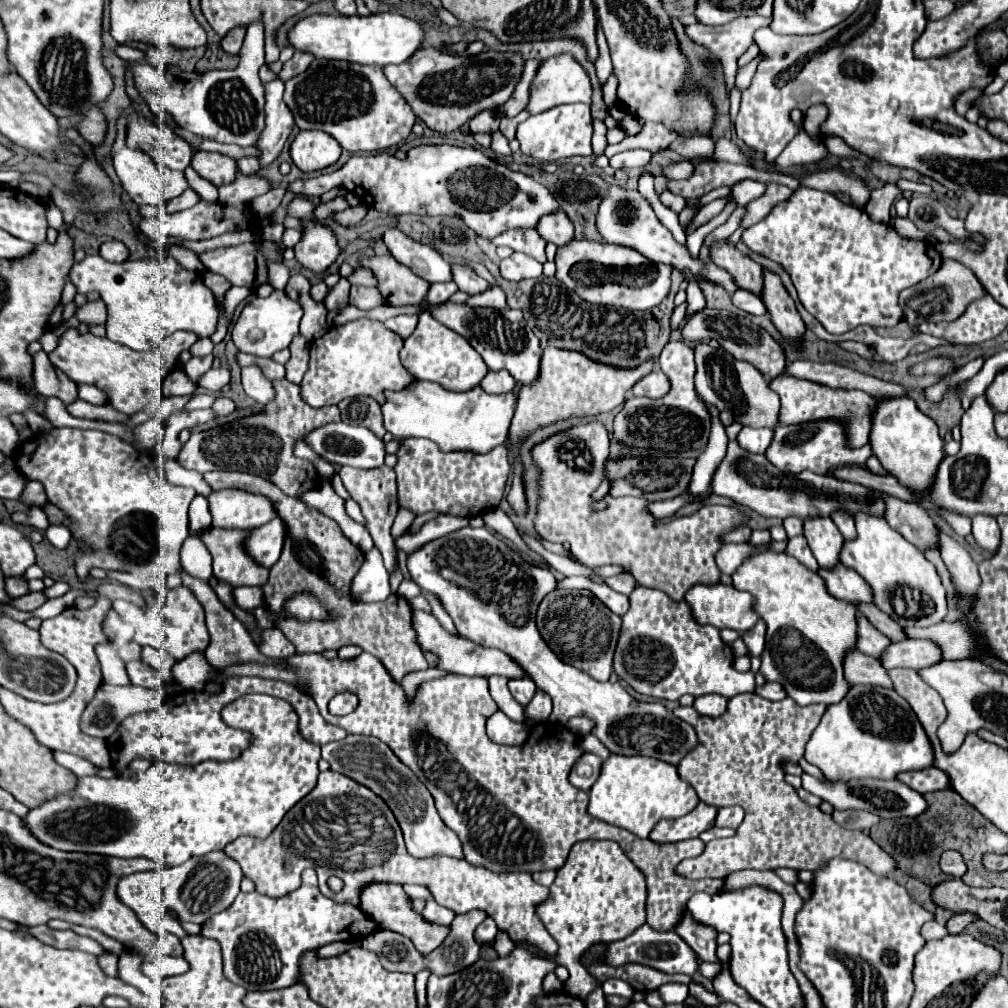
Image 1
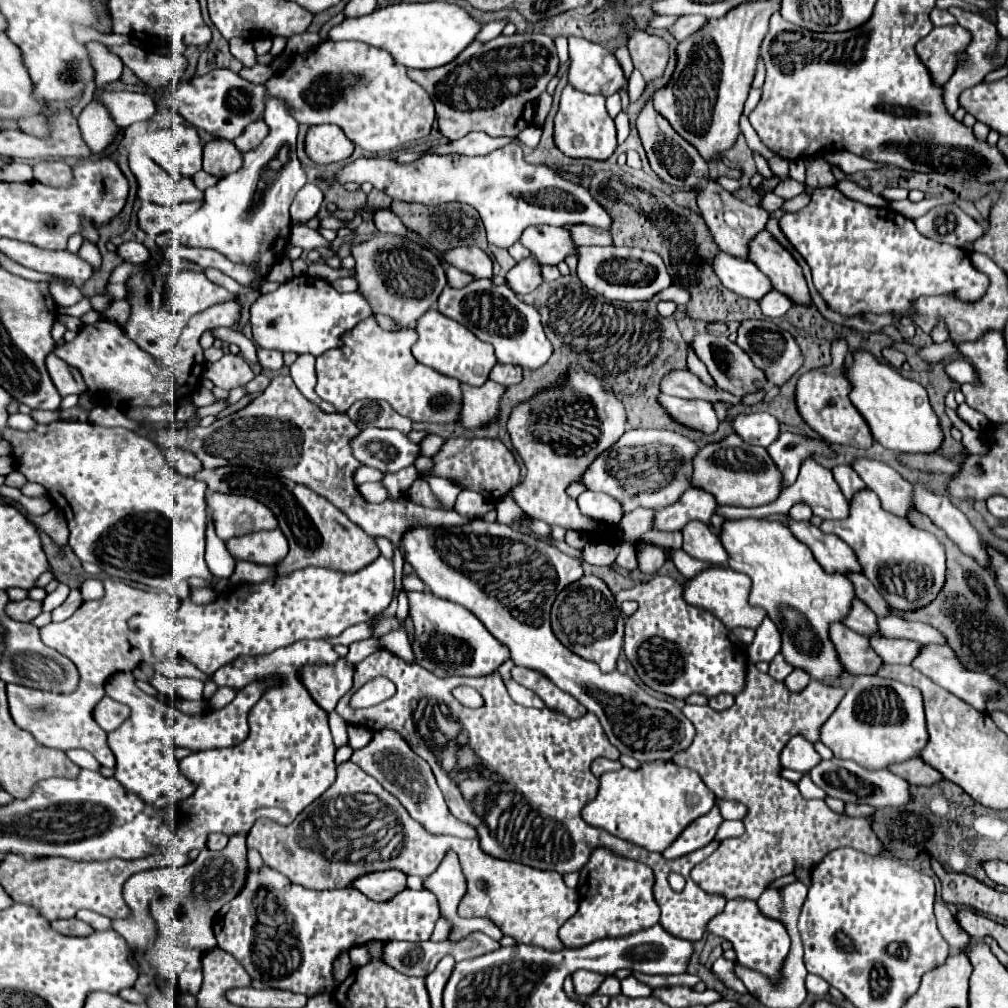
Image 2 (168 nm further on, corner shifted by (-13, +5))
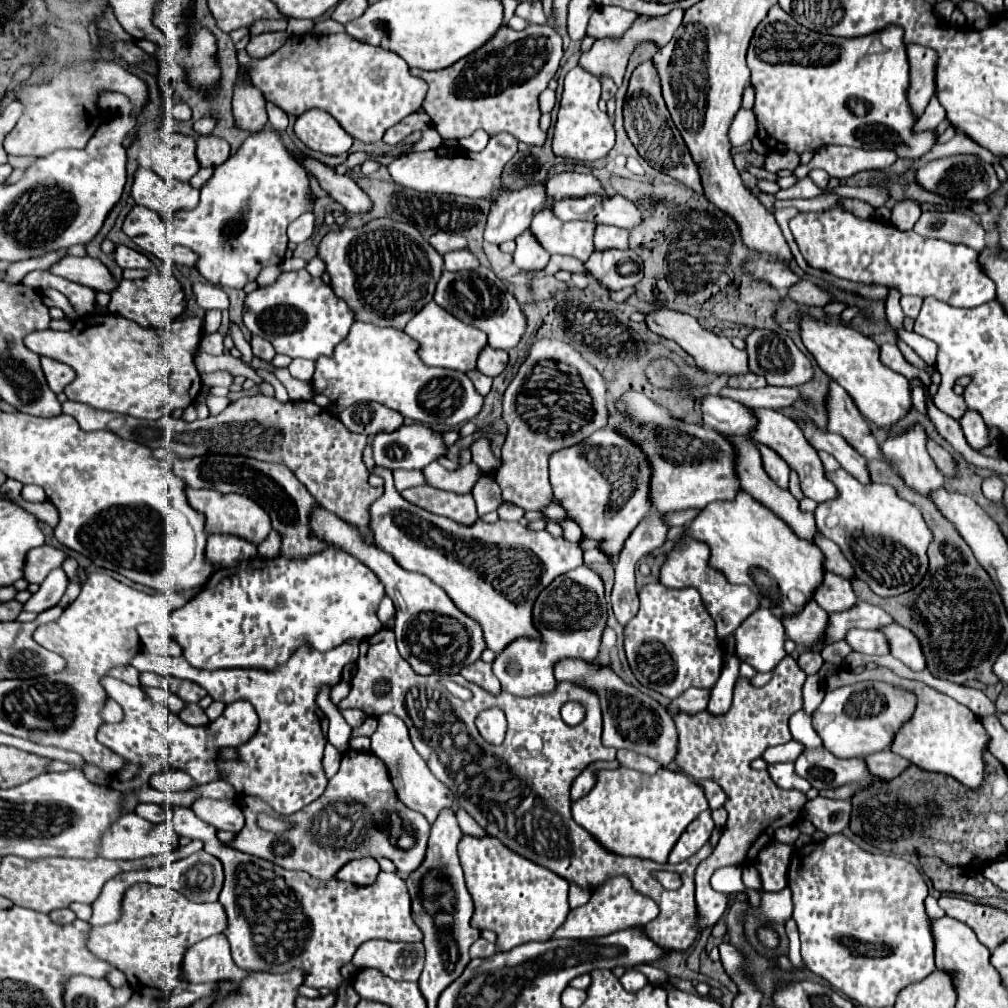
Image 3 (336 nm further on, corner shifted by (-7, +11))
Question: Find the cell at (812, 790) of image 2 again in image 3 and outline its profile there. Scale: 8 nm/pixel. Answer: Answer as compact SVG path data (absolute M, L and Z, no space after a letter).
M793 763L769 765L767 771L771 773L773 781L775 781L779 787L783 787L783 789L799 789L799 791L803 791L803 793L807 793L807 791L811 789L811 785L809 785L803 777L799 777L799 775L795 773Z

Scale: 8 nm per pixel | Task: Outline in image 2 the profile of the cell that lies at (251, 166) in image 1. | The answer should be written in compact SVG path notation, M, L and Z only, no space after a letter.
M259 119L257 123L251 123L249 127L245 127L245 131L239 137L235 137L233 143L239 151L249 151L249 149L255 149L265 139L267 133L269 133L269 129L267 129L265 121Z

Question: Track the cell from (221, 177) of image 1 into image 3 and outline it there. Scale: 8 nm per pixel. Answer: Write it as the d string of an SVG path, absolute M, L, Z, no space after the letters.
M203 135L197 139L197 161L201 167L217 167L231 157L229 143L215 135Z

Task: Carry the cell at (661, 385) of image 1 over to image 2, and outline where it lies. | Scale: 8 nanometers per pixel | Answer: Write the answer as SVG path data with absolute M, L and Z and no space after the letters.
M673 371L661 381L661 391L667 395L675 397L685 397L685 399L705 399L709 403L729 403L729 405L741 405L743 397L735 397L717 385L705 385L697 375L691 371Z

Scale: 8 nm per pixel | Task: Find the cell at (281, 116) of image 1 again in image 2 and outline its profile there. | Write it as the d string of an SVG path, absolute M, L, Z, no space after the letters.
M277 99L267 101L263 119L269 125L269 137L261 147L243 153L239 171L221 177L217 185L205 189L203 205L177 227L177 241L181 245L215 249L229 261L251 267L255 271L251 289L257 289L271 267L283 257L291 233L289 205L295 193L307 183L307 175L295 153L299 123L291 117L285 103Z

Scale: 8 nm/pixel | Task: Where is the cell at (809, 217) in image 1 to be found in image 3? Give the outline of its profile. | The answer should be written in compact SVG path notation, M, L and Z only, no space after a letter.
M841 205L821 213L799 213L789 221L789 227L809 267L827 271L835 277L865 285L883 285L887 289L897 289L901 295L919 295L919 297L933 295L935 299L951 307L977 307L995 299L995 283L983 273L979 253L967 245L955 245L943 239L921 237L915 231L899 231L897 227L887 225L877 217L861 219L845 211Z

